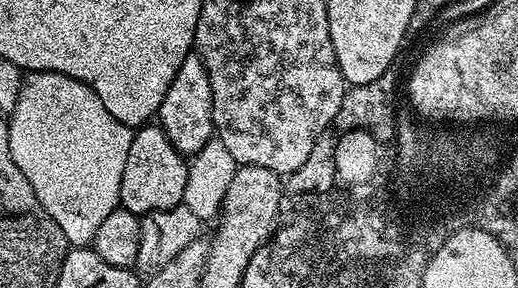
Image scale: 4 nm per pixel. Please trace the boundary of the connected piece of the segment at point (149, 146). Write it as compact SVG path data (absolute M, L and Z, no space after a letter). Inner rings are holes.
M161 125L137 127L128 148L128 161L124 163L124 180L120 180L121 209L141 216L183 205L188 172L187 159L175 148L172 140L168 140Z

